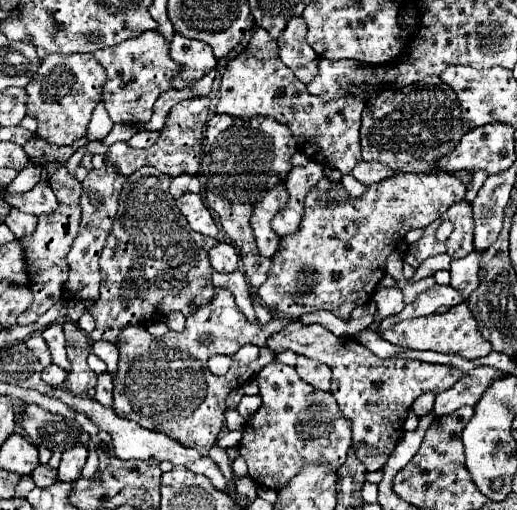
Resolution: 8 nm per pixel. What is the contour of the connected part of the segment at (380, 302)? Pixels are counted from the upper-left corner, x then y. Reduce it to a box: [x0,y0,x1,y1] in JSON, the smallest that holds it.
[368,287,405,331]

